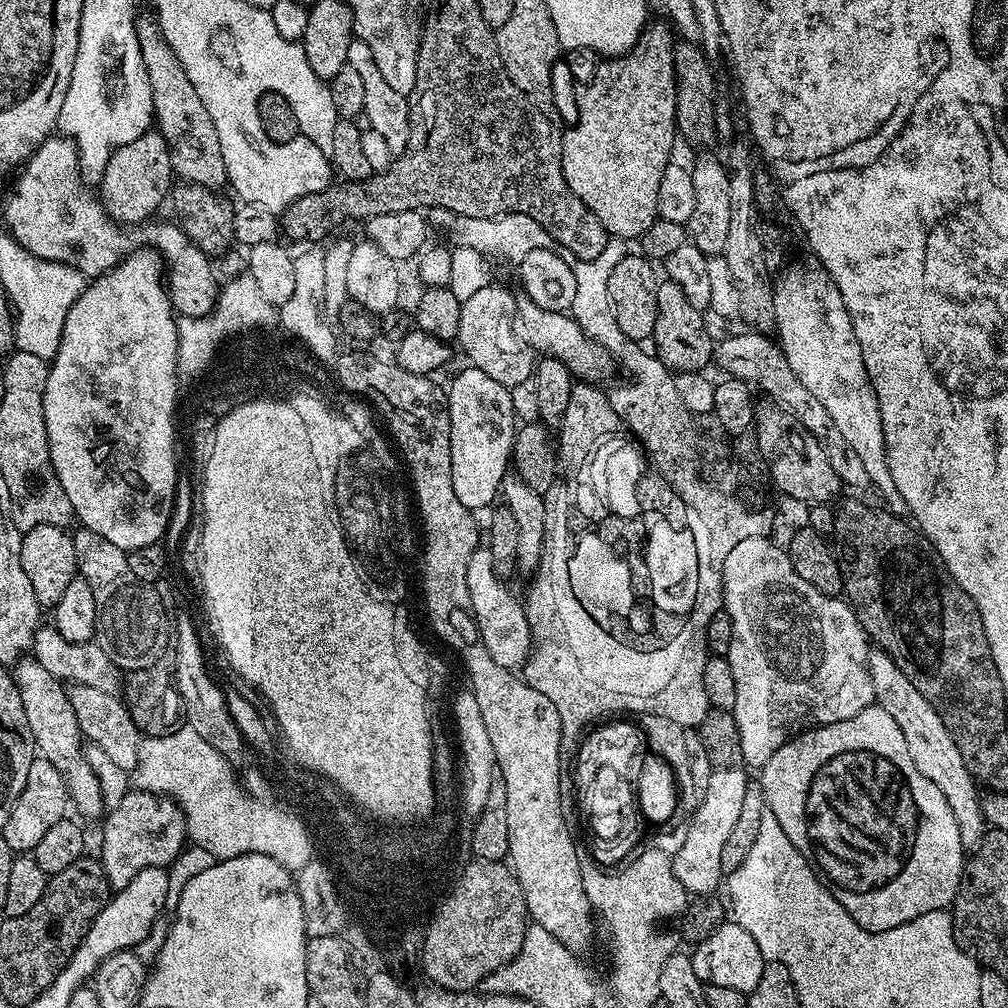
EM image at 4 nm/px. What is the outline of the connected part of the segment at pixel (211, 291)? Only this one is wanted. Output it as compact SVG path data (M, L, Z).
M171 223L149 225L147 241L166 261L166 287L172 298L173 309L181 317L200 319L204 315L210 315L216 305L218 283L212 277L213 261L184 233L179 223Z

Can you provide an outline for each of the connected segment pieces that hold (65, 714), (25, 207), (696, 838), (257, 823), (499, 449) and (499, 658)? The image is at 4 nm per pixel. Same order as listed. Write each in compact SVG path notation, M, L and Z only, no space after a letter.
M35 658L17 660L14 665L14 679L16 689L20 691L22 706L26 710L28 725L32 731L32 738L36 741L39 755L49 760L58 771L63 772L75 811L77 808L84 816L98 815L99 817L100 810L103 811L104 808L99 780L82 755L82 747L80 748L82 737L78 718L74 718L74 710L72 703L68 701L65 685Z
M53 134L41 144L27 164L23 165L20 178L11 185L12 193L4 204L4 224L12 228L11 239L21 244L31 256L41 256L44 260L57 260L60 264L70 264L85 278L104 275L119 264L122 254L137 247L135 231L122 230L121 225L108 217L108 211L95 195L92 196L80 185L80 153L71 140L60 134Z
M743 767L715 769L704 796L691 813L692 821L688 828L683 829L684 841L670 861L671 873L684 887L685 893L712 894L717 891L715 888L719 884L721 887L722 877L725 875L722 870L722 845L726 843L726 838L738 819L742 810L742 797L750 783L750 777L744 771Z
M180 726L167 736L141 739L134 784L141 792L167 796L178 804L184 811L188 840L214 854L217 861L260 853L274 858L285 869L304 864L308 857L308 842L298 820L292 818L290 822L288 818L244 798L232 782L235 771L229 764L229 759L210 746L198 730Z
M471 366L464 369L452 380L452 389L446 392L450 414L450 458L452 459L452 485L458 502L473 510L479 504L488 504L497 499L504 482L504 473L509 471L512 454L512 437L518 424L518 409L512 393L502 382L494 382L490 374Z
M481 546L470 554L470 566L466 566L466 590L470 590L468 608L480 631L480 641L490 650L490 658L498 666L516 670L528 659L534 648L532 628L528 624L525 605L507 588L505 581L494 570L492 552Z

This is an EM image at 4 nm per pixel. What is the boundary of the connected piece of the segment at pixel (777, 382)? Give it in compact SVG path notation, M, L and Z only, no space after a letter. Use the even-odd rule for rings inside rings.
M757 330L745 331L738 333L737 336L728 336L721 344L719 341L715 345L715 363L717 365L720 363L728 371L725 373L729 377L749 382L757 380L772 395L769 397L780 403L790 414L794 414L794 418L798 422L802 422L802 426L806 426L806 430L810 430L810 434L814 434L814 438L818 438L822 450L826 450L826 458L830 458L830 466L834 466L834 474L838 474L841 485L867 485L869 478L866 474L866 466L862 466L862 458L858 458L858 454L854 454L850 442L846 442L846 438L842 438L842 433L839 432L838 426L834 426L834 418L830 418L826 406L822 406L822 402L818 402L818 398L814 398L814 394L810 394L810 390L806 390L806 386L802 386L802 382L798 382L798 374L794 374L794 370L790 370L790 362L786 362L786 354L780 348L779 343L769 335Z

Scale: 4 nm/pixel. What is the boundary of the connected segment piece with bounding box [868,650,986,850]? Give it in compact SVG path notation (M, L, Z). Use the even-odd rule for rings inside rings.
M872 650L868 653L868 669L870 682L874 686L875 703L898 722L898 730L906 738L906 746L910 750L910 758L914 758L914 766L940 790L950 802L950 810L954 810L954 820L958 822L958 832L962 838L962 846L966 850L975 850L984 837L986 825L980 809L981 799L976 796L977 781L969 768L964 764L962 754L936 707L914 686L908 675L896 665L896 659L883 650Z

